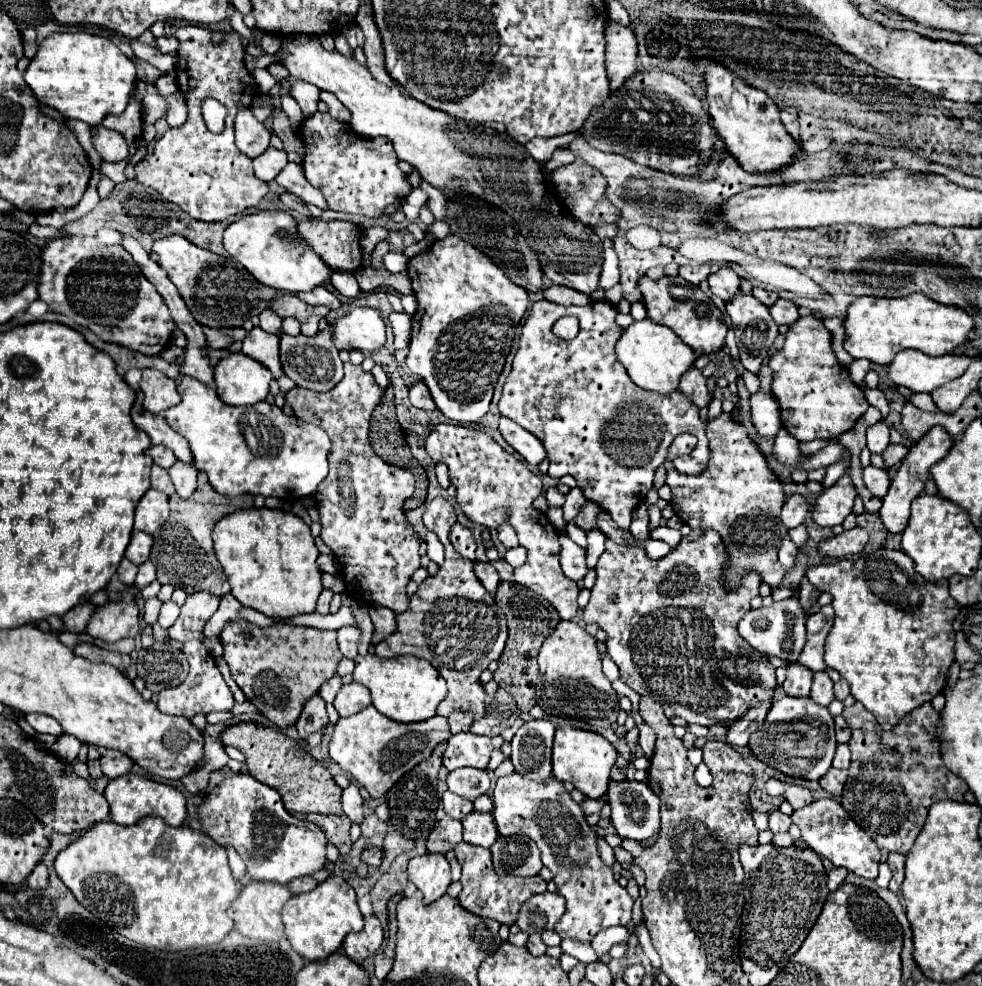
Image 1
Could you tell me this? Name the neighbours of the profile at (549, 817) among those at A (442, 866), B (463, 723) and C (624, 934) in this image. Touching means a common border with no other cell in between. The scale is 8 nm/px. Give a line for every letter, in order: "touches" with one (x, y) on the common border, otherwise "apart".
A: apart
B: apart
C: touches (604, 929)

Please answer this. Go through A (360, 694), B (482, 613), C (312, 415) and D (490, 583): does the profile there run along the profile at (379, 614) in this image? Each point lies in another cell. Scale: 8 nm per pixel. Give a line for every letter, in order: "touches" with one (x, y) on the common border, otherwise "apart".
A: apart
B: touches (391, 632)
C: touches (383, 605)
D: apart

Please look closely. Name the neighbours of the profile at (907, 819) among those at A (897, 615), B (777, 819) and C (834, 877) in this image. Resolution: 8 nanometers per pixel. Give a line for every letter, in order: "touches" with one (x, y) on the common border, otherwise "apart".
A: touches (896, 723)
B: apart
C: apart

